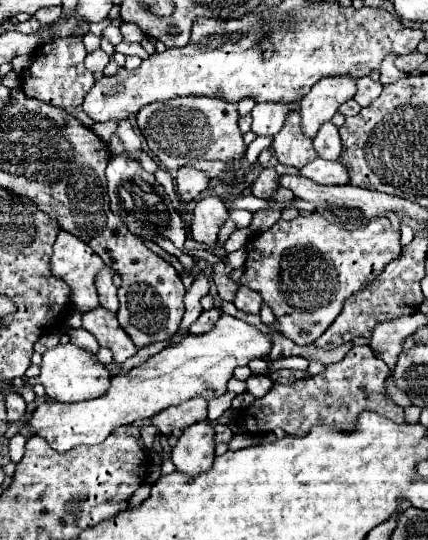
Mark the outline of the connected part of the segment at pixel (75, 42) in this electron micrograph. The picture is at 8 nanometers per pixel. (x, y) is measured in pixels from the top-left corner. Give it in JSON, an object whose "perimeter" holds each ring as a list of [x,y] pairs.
{"perimeter":[[[80,37],[54,39],[42,45],[34,53],[32,65],[22,73],[24,95],[32,99],[40,99],[60,109],[78,109],[84,103],[84,95],[90,91],[90,87],[94,87],[94,77],[90,71],[86,71],[84,57],[86,57],[86,49]]]}

